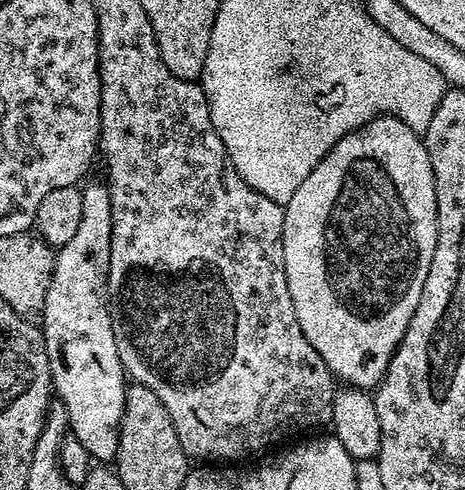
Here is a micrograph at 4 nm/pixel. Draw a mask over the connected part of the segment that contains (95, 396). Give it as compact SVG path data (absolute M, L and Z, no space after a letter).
M100 179L91 180L81 188L83 210L79 214L79 226L75 234L63 247L56 249L51 286L47 286L47 298L41 311L39 324L41 336L45 339L53 391L56 399L67 410L70 433L76 440L83 442L83 450L87 450L87 454L94 461L109 462L116 457L119 450L119 430L125 413L127 377L125 367L121 365L119 350L115 346L115 334L111 326L107 299L109 290L107 274L109 273L111 226L113 225L109 185Z

